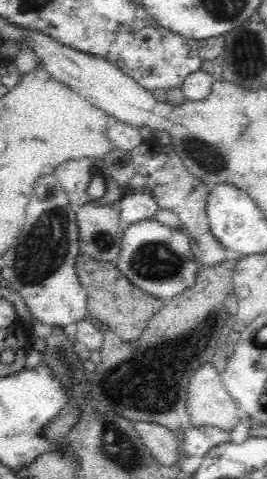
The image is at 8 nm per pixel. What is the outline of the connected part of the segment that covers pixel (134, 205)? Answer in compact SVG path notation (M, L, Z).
M125 190L120 203L119 226L125 230L139 221L154 220L159 210L160 206L151 193L131 194Z

